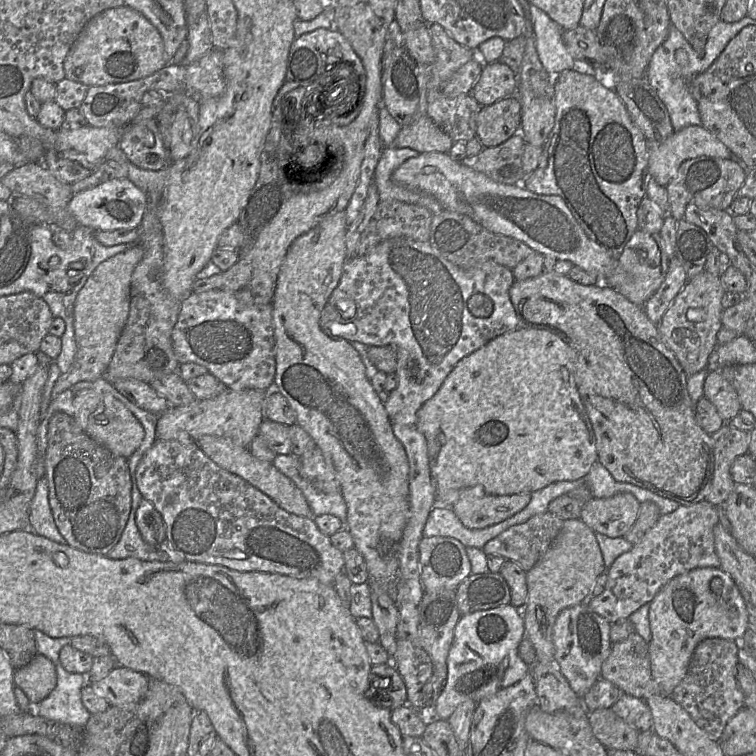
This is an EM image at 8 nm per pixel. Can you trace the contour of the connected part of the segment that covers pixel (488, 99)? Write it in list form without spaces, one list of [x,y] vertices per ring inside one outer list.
[[[501,61],[484,63],[471,95],[481,105],[493,104],[508,96],[516,95],[518,73]]]

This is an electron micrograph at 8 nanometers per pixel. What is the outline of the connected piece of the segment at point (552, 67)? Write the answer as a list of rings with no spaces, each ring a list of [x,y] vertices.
[[[530,6],[530,16],[536,50],[545,70],[552,76],[557,76],[565,70],[573,70],[575,60],[563,42],[563,29],[535,6]]]

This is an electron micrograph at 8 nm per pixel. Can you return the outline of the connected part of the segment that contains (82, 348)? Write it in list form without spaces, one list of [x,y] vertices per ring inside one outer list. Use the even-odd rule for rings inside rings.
[[[139,243],[101,262],[79,291],[74,303],[76,355],[70,369],[61,373],[53,390],[52,400],[62,391],[82,381],[95,381],[106,373],[120,334],[126,324],[130,306],[132,273],[142,260],[144,249]]]

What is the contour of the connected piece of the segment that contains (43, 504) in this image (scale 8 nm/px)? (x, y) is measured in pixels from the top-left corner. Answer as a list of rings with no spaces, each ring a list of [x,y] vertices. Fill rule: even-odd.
[[[45,475],[38,479],[30,503],[29,529],[59,544],[67,544],[54,522],[48,500],[48,483]]]

